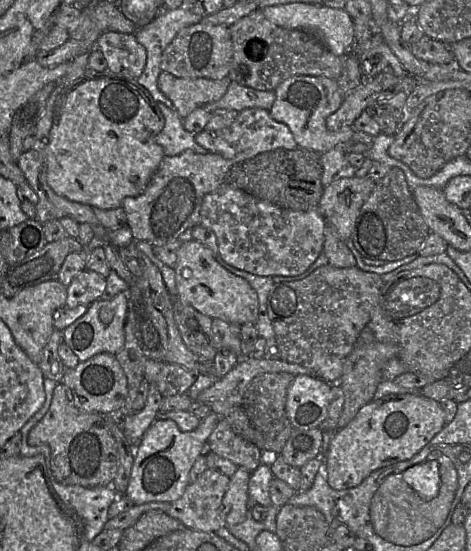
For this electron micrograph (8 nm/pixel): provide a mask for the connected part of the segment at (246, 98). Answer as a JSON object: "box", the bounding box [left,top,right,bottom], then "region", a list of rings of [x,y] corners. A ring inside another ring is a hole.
{"box":[199,81,274,113],"region":[[[231,81],[225,95],[221,99],[199,108],[204,108],[210,113],[218,109],[229,109],[240,112],[248,108],[261,108],[269,111],[274,101],[274,91],[255,90]]]}

